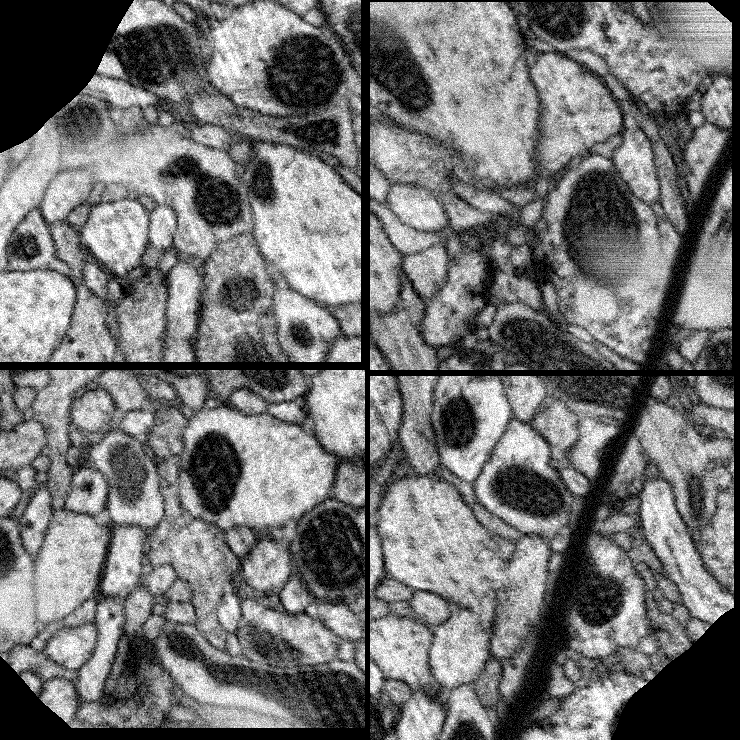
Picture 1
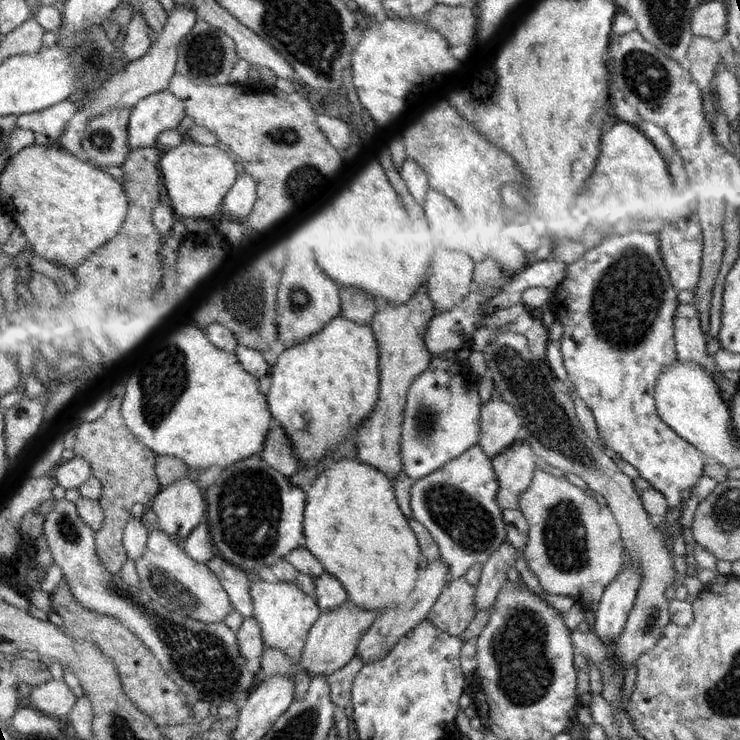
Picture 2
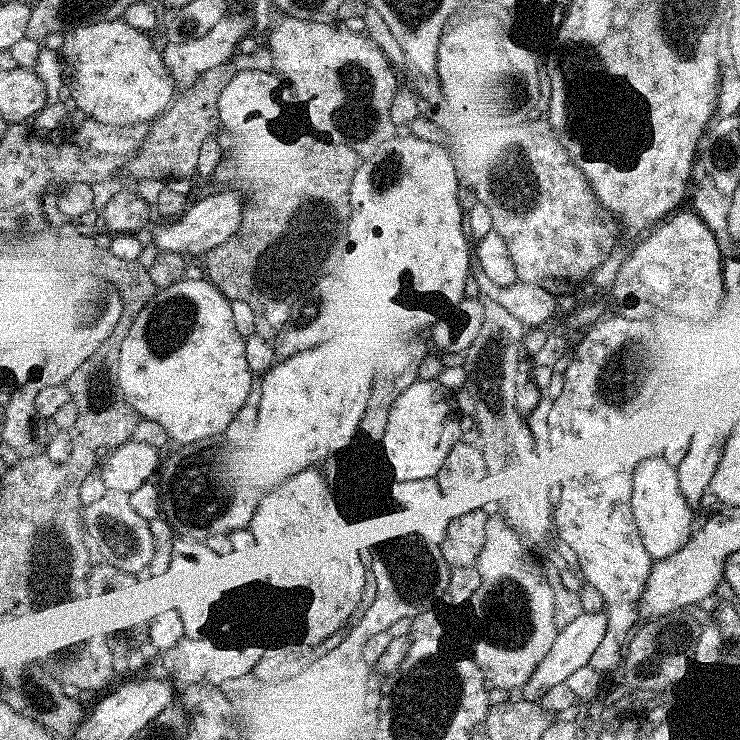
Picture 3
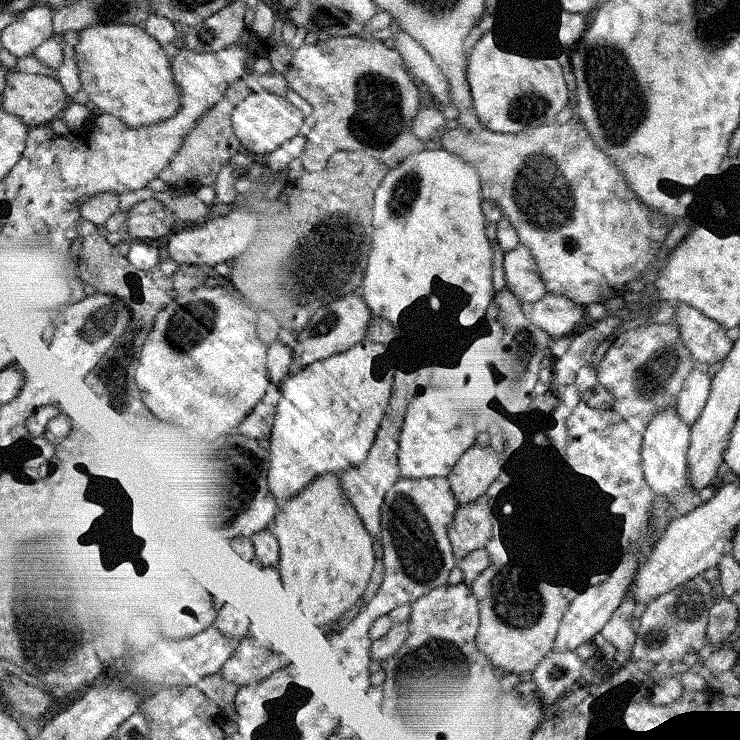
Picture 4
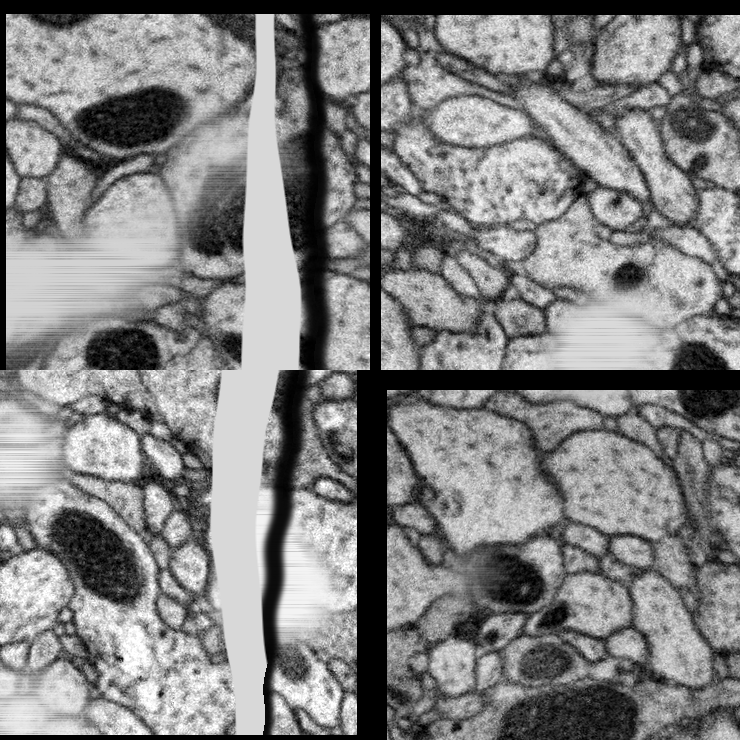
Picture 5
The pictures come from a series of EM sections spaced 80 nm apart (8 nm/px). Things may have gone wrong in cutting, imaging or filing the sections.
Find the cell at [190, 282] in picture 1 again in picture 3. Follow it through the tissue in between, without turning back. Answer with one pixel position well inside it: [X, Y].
[208, 224]

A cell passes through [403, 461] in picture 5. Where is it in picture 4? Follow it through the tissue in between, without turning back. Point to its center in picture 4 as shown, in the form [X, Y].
[335, 329]

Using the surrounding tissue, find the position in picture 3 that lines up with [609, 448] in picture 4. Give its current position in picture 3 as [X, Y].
[597, 477]

